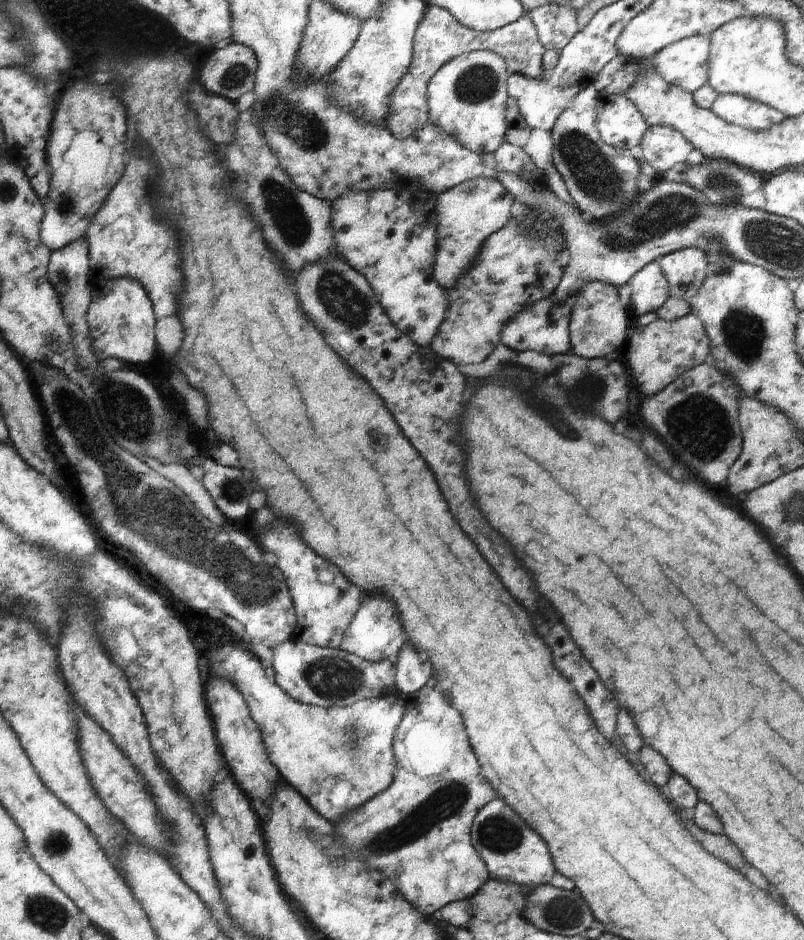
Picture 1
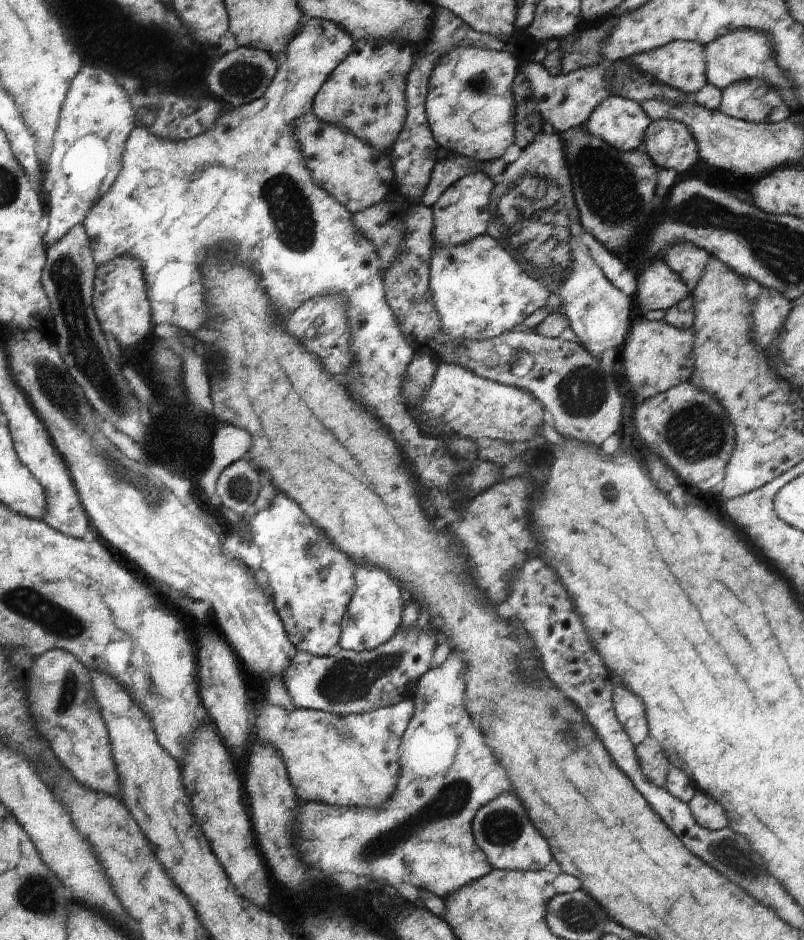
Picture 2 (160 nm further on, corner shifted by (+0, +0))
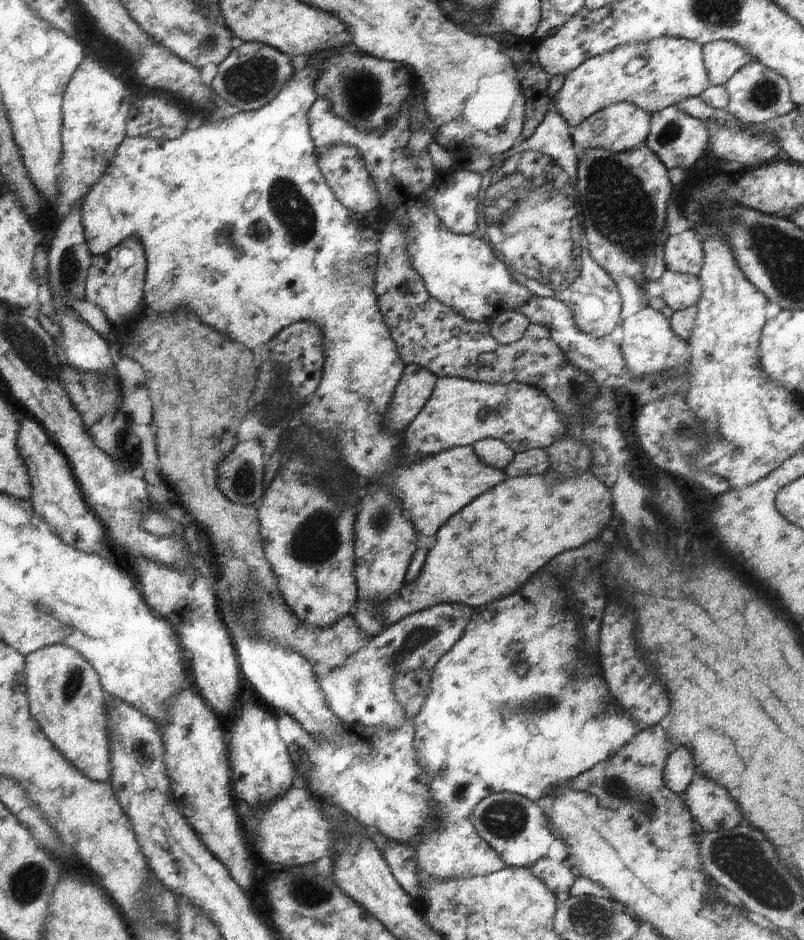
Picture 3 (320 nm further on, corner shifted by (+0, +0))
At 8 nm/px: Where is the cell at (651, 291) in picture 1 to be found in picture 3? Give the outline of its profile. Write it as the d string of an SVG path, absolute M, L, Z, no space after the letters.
M667 269L657 283L662 288L660 297L673 312L694 307L702 291L696 276L674 273Z

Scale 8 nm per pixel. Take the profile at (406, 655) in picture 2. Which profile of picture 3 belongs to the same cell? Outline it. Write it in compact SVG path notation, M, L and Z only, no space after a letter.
M441 603L389 625L383 632L369 638L369 642L350 656L341 668L328 672L316 670L316 681L324 694L326 705L344 723L399 728L405 718L390 689L392 678L398 672L403 674L420 668L431 670L439 658L461 638L466 622L458 604Z

